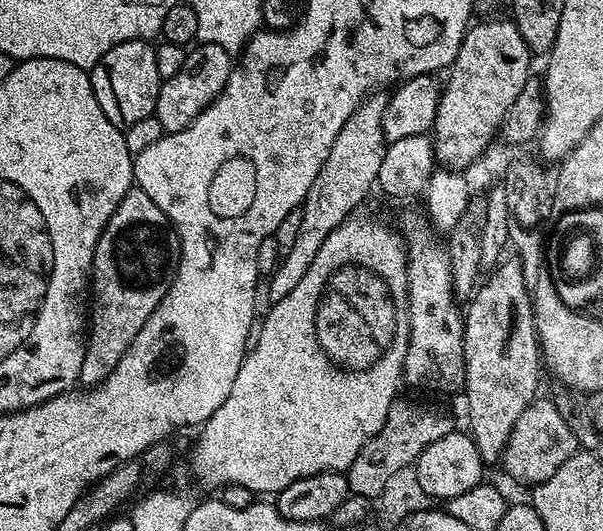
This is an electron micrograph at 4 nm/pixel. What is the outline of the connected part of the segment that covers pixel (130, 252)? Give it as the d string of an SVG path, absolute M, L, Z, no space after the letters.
M131 187L130 192L124 194L124 198L120 200L120 206L116 206L112 218L108 218L96 242L92 269L92 307L88 312L88 335L84 362L80 362L78 375L83 385L102 384L104 378L108 378L108 374L116 370L120 358L124 358L124 350L132 346L132 338L140 334L144 322L152 318L152 310L156 310L164 294L168 294L178 269L178 257L181 255L178 235L174 225L164 214L164 210L160 210L160 206L156 206L156 202L152 202L152 198L148 198L148 194L144 194L142 188Z

